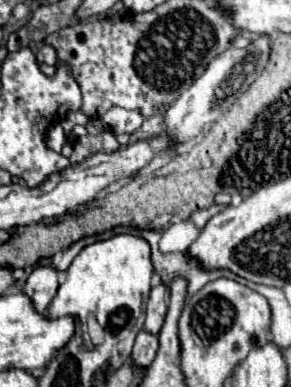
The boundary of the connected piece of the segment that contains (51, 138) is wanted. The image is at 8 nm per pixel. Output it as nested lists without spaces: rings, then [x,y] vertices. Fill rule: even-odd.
[[[56,123],[56,125],[52,125],[50,129],[48,129],[48,135],[46,135],[46,143],[48,143],[48,147],[50,149],[54,149],[54,151],[62,151],[62,145],[66,143],[66,135],[64,135],[64,129]]]

